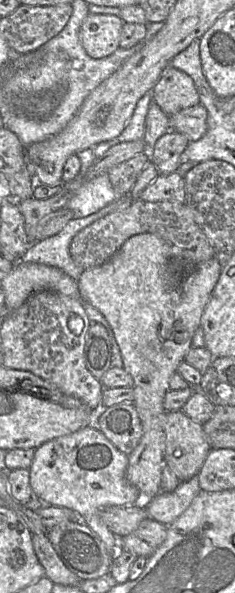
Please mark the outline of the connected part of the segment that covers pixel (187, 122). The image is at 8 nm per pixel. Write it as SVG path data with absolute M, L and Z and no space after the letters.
M202 104L182 109L169 116L170 129L185 134L190 142L198 141L207 131L207 116Z

